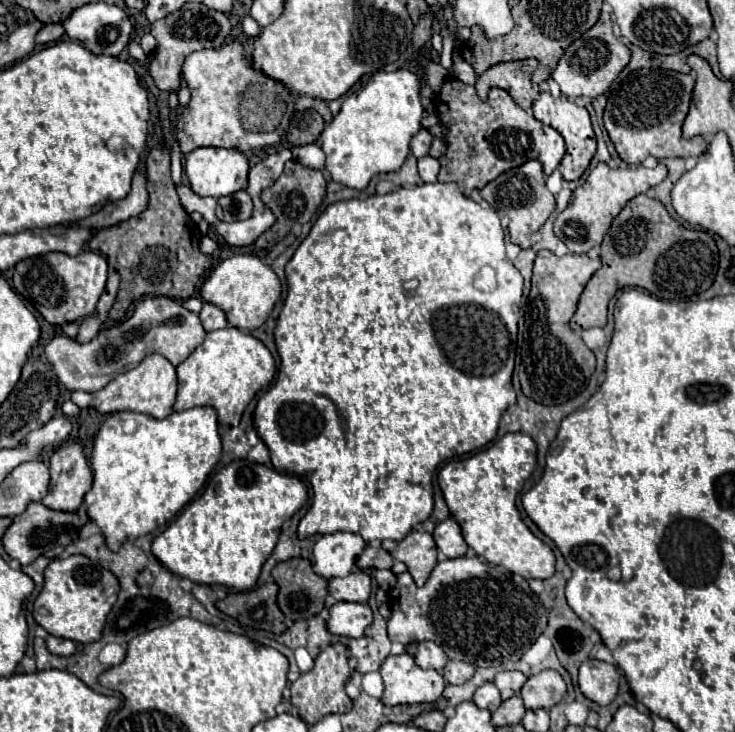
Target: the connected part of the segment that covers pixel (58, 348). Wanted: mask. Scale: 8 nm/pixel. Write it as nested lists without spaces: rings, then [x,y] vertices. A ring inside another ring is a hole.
[[[161,296],[139,300],[133,314],[125,322],[101,330],[87,344],[79,344],[67,335],[59,335],[44,347],[44,354],[53,364],[57,380],[67,390],[97,392],[105,388],[115,376],[135,368],[149,354],[161,354],[173,366],[181,364],[203,342],[203,338],[205,330],[199,316],[185,310],[175,300]]]

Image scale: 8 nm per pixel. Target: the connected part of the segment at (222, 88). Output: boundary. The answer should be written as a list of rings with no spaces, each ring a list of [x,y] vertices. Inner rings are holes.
[[[233,42],[219,50],[193,52],[183,62],[183,78],[191,88],[191,102],[181,110],[177,120],[177,140],[183,154],[197,146],[221,146],[249,152],[277,144],[285,134],[293,96],[279,82],[253,70],[243,56],[241,44]]]

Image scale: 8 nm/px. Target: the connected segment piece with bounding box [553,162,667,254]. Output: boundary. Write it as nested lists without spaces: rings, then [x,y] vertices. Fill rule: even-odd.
[[[599,162],[597,168],[589,172],[585,184],[573,190],[569,206],[557,216],[553,224],[555,236],[569,248],[569,252],[587,254],[591,248],[601,244],[613,218],[623,210],[623,206],[637,194],[643,194],[647,192],[647,188],[663,182],[665,176],[667,176],[667,168],[661,162],[655,168],[637,166],[637,168],[617,168],[617,170],[611,170],[607,164]]]

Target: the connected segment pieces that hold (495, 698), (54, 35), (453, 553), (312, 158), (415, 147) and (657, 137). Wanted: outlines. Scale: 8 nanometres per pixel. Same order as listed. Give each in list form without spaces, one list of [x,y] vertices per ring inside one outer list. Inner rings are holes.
[[[487,682],[483,686],[479,686],[473,694],[473,702],[479,706],[479,708],[485,708],[489,712],[497,710],[499,704],[501,704],[501,696],[499,696],[499,690],[495,688],[493,682]]]
[[[45,24],[43,30],[37,34],[37,42],[39,44],[47,44],[47,42],[55,42],[57,38],[63,36],[63,26],[61,24]]]
[[[447,518],[445,522],[439,522],[433,530],[433,538],[437,544],[437,550],[447,558],[459,558],[465,556],[469,546],[465,544],[461,536],[461,528],[453,518]]]
[[[319,144],[293,146],[293,148],[291,148],[291,152],[293,152],[293,158],[295,158],[297,162],[301,162],[303,166],[323,170],[323,164],[325,164],[325,154],[323,154],[323,150],[321,150],[321,146],[319,146]]]
[[[421,128],[413,138],[411,138],[411,154],[415,156],[415,158],[421,158],[421,156],[425,156],[427,154],[427,150],[429,150],[429,146],[431,146],[431,142],[433,142],[433,136],[429,134],[429,130],[425,130],[425,128]]]
[[[635,70],[611,86],[603,124],[623,162],[641,164],[647,156],[663,160],[701,156],[705,152],[707,144],[703,138],[693,142],[681,138],[681,124],[689,110],[693,84],[695,80],[689,74],[673,70]]]

